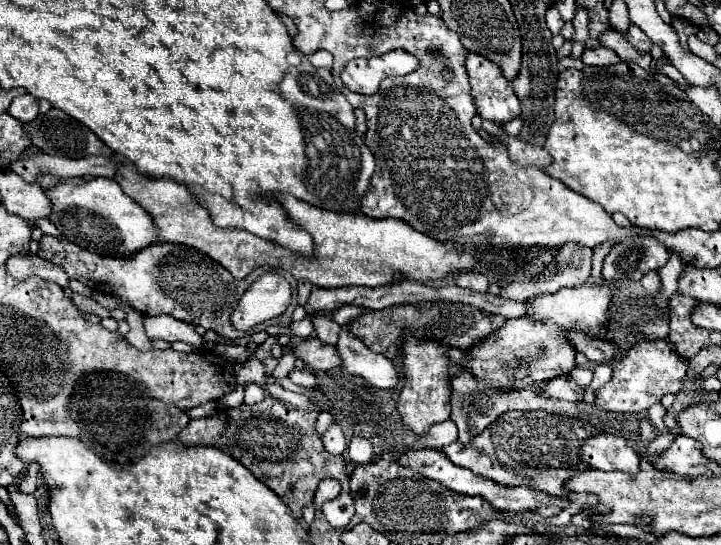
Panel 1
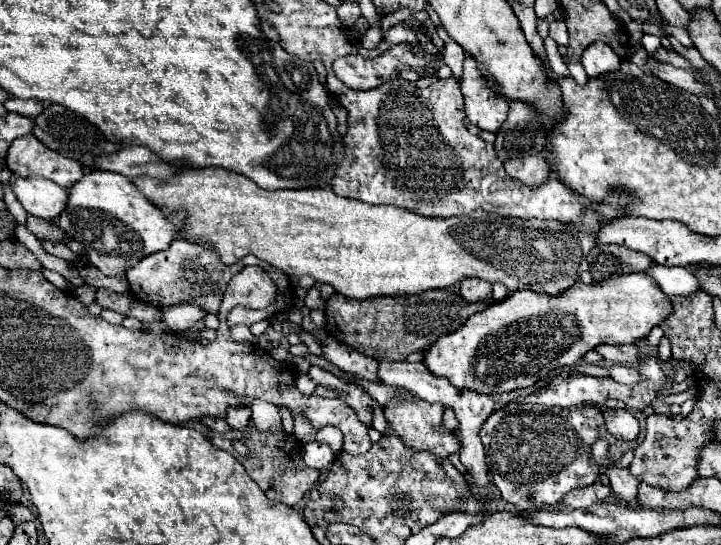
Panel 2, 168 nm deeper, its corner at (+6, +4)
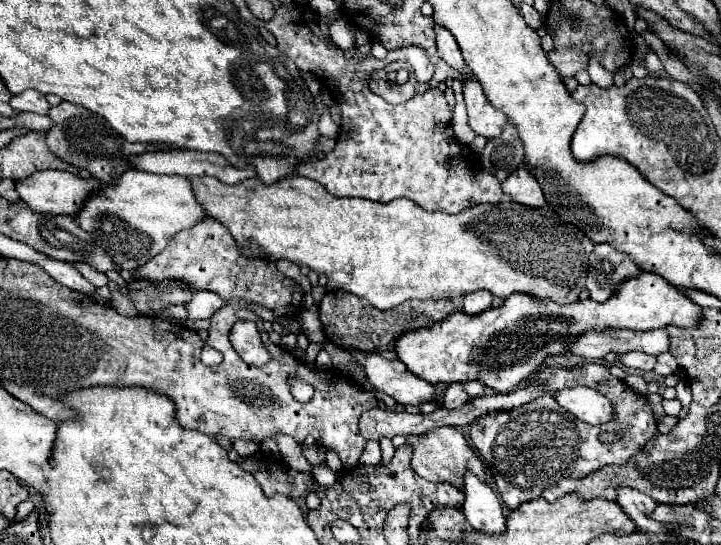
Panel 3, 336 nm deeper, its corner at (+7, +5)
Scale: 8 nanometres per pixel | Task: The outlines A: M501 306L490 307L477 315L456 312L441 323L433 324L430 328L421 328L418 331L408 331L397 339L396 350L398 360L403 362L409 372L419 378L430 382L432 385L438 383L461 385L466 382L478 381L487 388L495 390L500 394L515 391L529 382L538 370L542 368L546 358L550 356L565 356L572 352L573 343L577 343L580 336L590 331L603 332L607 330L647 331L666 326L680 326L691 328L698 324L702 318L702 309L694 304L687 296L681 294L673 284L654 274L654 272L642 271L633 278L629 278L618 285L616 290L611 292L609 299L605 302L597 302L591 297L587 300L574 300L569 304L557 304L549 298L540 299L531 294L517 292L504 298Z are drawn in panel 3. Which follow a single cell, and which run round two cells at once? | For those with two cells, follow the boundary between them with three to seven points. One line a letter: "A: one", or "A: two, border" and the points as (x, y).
A: one

